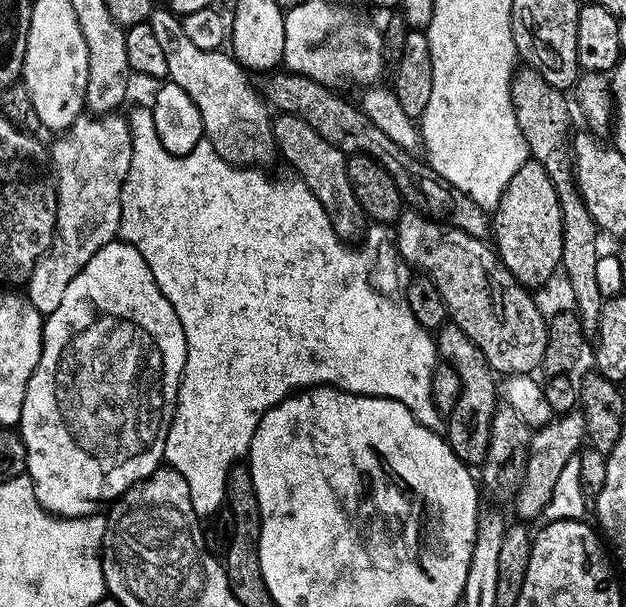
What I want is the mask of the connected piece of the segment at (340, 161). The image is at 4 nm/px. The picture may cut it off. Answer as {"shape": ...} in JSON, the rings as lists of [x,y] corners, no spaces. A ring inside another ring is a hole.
{"shape":[[[281,112],[273,118],[272,133],[276,139],[279,154],[294,167],[293,171],[311,192],[317,193],[319,203],[331,217],[331,225],[337,236],[345,241],[356,241],[363,236],[367,228],[367,220],[357,211],[337,213],[335,211],[335,198],[342,201],[346,207],[353,208],[355,199],[351,190],[346,189],[349,184],[347,171],[347,156],[332,145],[312,125],[300,117],[288,112]]]}

